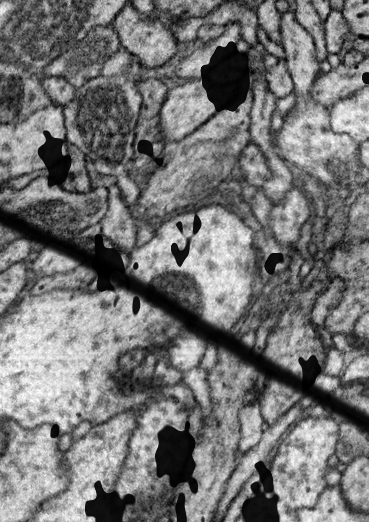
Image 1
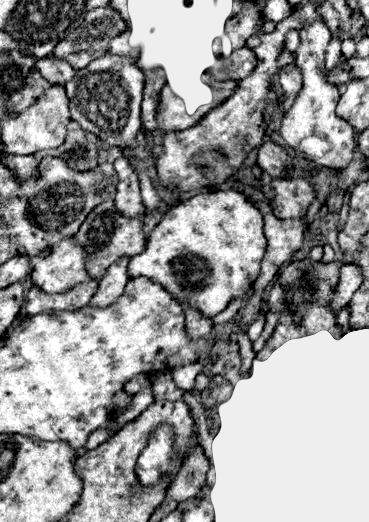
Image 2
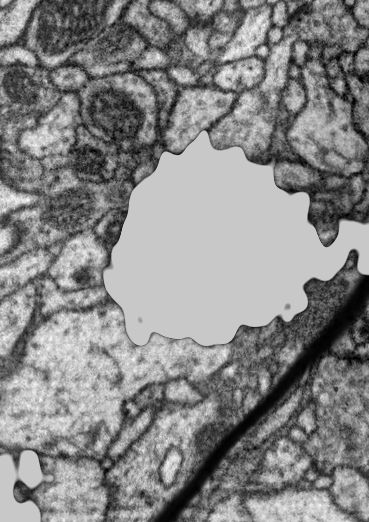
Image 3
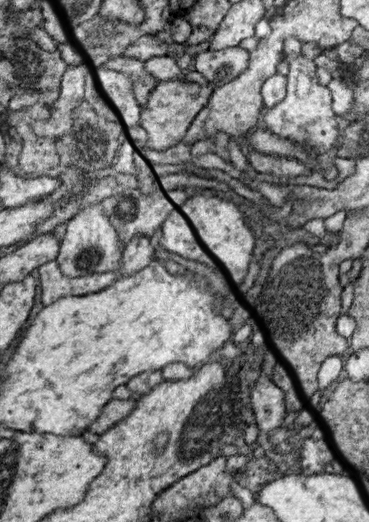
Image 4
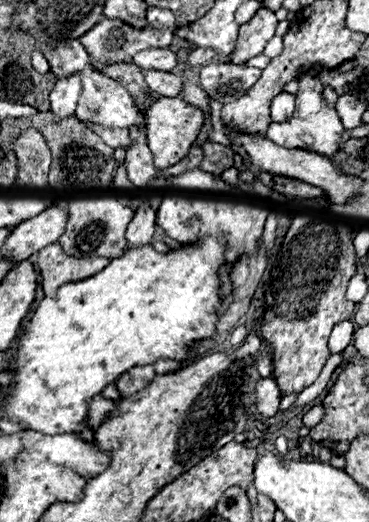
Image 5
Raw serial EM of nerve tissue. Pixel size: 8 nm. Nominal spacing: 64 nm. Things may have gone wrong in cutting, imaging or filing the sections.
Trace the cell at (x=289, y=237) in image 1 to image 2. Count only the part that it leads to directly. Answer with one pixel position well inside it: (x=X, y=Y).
(x=292, y=199)

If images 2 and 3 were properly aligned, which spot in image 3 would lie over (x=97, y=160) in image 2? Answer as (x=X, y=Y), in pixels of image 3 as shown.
(x=112, y=171)

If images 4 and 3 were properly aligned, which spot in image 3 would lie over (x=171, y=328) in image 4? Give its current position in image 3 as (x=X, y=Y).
(x=169, y=345)

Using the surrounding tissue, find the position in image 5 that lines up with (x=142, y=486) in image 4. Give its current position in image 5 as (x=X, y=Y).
(x=141, y=492)

